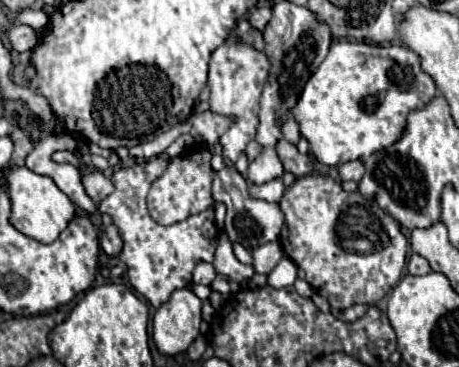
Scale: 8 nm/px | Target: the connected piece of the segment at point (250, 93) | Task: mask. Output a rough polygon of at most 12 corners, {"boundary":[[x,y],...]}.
{"boundary":[[226,40],[208,64],[210,110],[258,120],[270,62]]}

